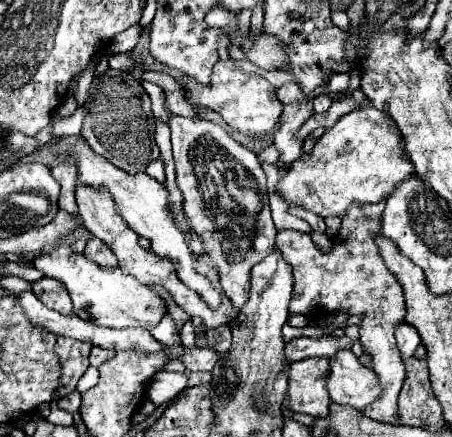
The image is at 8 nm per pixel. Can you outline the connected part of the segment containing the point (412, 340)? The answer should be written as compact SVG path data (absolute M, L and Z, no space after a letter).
M401 323L395 329L395 339L397 339L397 349L401 351L403 359L415 357L415 349L419 347L421 339L419 339L419 335L417 335L417 331L413 327L407 327L405 323Z

